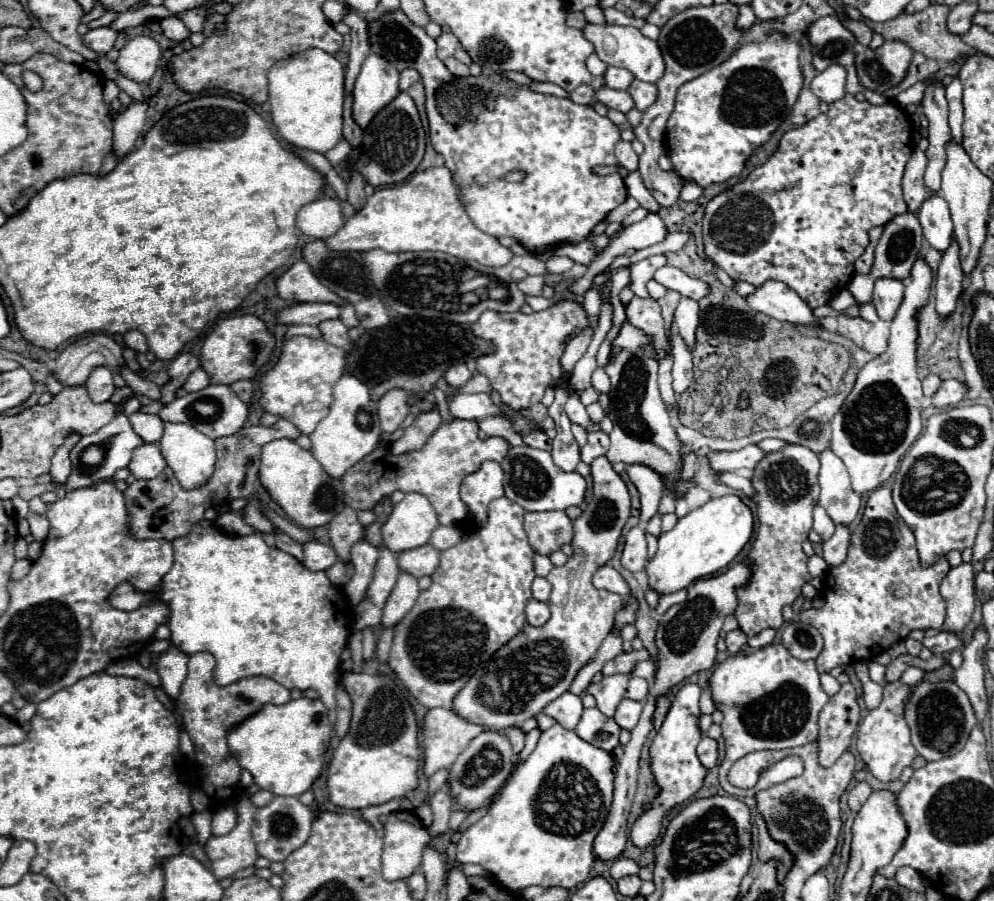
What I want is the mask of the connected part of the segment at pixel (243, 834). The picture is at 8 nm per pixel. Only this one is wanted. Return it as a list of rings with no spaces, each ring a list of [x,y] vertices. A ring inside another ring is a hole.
[[[244,793],[238,799],[240,801],[236,803],[238,811],[236,829],[222,837],[212,835],[204,845],[204,851],[212,865],[212,873],[218,881],[222,881],[224,877],[232,877],[240,869],[254,865],[254,861],[258,859],[258,851],[250,833],[258,809],[250,803],[250,799]]]

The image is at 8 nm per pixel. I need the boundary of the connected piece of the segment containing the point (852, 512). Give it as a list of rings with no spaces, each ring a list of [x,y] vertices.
[[[830,449],[820,453],[820,465],[818,505],[826,509],[836,525],[850,525],[860,511],[860,497],[850,487],[850,475]]]

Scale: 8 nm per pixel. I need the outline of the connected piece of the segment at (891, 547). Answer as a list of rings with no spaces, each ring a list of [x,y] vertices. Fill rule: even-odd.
[[[890,487],[874,489],[860,525],[852,531],[846,561],[826,575],[824,607],[800,613],[800,621],[816,627],[824,637],[824,649],[816,659],[818,671],[828,673],[844,663],[868,661],[904,639],[912,629],[942,629],[946,603],[938,585],[948,569],[946,557],[922,567],[914,533],[898,515]]]

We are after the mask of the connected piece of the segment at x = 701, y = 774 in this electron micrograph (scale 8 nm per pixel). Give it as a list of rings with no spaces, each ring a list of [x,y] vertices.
[[[694,683],[682,685],[680,691],[676,693],[676,699],[674,699],[660,731],[656,733],[656,737],[650,745],[650,769],[654,775],[654,783],[660,791],[658,791],[656,799],[650,803],[650,807],[646,807],[642,811],[642,815],[636,819],[636,823],[632,825],[630,839],[638,849],[646,849],[648,845],[652,845],[658,839],[658,833],[662,829],[662,819],[666,817],[666,813],[670,813],[676,805],[682,805],[688,799],[692,799],[694,793],[704,783],[708,769],[700,763],[700,759],[696,755],[696,745],[702,739],[702,733],[698,727],[698,719],[700,719],[698,701],[700,701],[700,687]]]

